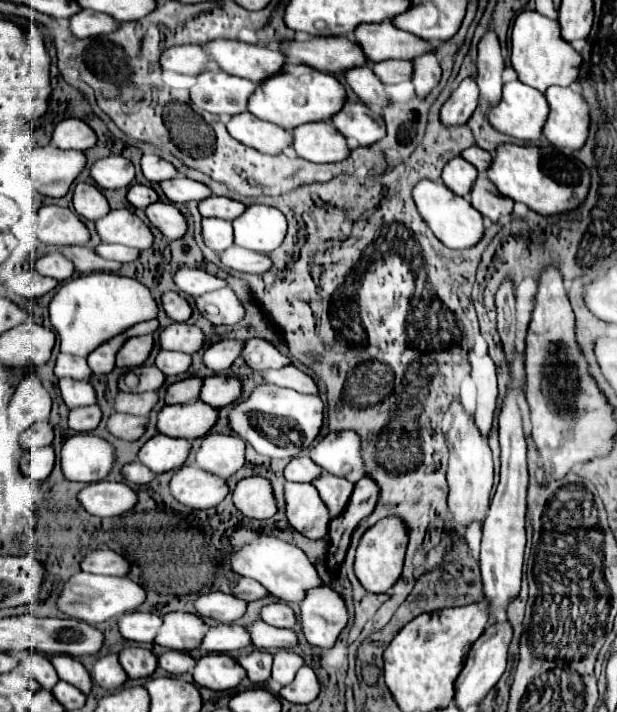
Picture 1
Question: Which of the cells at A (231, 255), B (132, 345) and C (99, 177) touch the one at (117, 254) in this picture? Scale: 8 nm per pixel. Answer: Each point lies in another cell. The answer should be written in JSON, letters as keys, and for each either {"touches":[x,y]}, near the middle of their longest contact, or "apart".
{"A":"apart","B":"apart","C":"apart"}

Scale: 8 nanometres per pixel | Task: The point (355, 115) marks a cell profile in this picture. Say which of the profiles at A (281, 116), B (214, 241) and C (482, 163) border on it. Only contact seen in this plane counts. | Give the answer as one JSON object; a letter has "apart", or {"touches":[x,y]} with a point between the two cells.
{"A":{"touches":[339,110]},"B":"apart","C":"apart"}

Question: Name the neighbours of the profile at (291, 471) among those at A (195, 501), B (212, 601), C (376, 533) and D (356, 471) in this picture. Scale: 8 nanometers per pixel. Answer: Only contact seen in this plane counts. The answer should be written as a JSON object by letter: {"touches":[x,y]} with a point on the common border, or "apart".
{"A":"apart","B":"apart","C":"apart","D":{"touches":[314,461]}}

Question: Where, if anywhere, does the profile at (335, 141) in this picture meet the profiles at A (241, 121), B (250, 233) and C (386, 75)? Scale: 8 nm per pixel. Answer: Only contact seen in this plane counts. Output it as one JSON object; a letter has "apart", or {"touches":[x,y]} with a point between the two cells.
{"A":{"touches":[290,138]},"B":"apart","C":"apart"}

